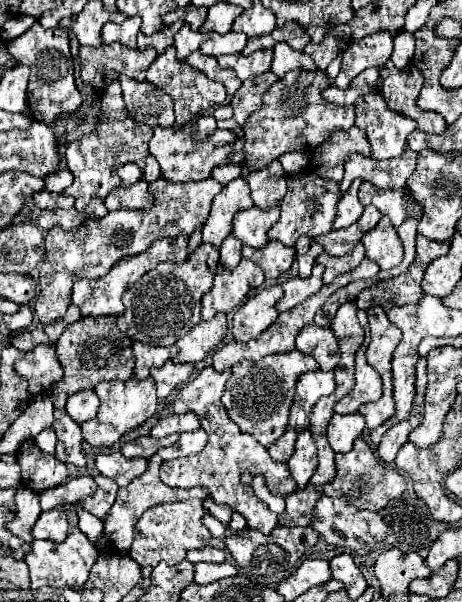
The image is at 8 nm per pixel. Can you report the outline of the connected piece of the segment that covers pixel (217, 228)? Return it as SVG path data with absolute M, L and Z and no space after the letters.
M243 178L225 184L223 190L213 198L211 212L203 228L203 242L215 244L219 248L221 242L231 234L233 216L251 206L251 190L247 188L247 182Z

